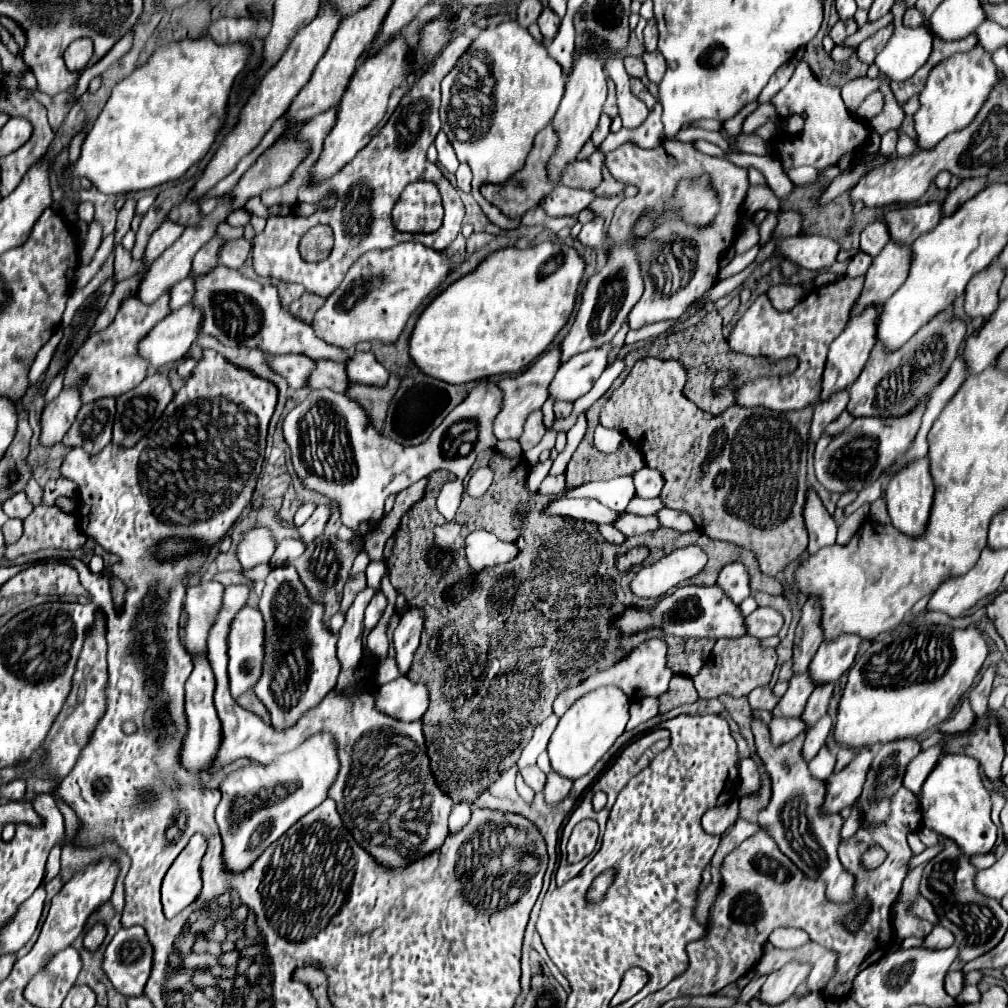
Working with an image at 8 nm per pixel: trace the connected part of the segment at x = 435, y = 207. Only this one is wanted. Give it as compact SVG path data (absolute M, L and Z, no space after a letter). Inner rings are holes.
M433 182L409 184L393 208L393 220L403 232L435 232L443 220L437 186Z

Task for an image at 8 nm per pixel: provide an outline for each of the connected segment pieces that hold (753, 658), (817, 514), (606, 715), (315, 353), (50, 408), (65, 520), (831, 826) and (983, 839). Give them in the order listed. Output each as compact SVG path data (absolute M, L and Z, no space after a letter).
M739 636L739 638L727 638L727 640L717 640L715 648L701 668L697 676L693 676L695 688L699 692L699 698L717 698L721 694L729 696L747 696L753 688L757 686L767 686L773 670L777 664L777 654L773 648L761 648L759 640L753 636Z
M813 488L807 490L807 504L803 508L803 518L805 518L807 530L809 530L807 552L813 554L823 546L835 544L837 524L835 524L833 516L825 510L819 494Z
M605 686L581 696L561 716L549 740L547 752L551 758L551 768L569 780L585 776L601 760L601 756L613 746L613 742L623 734L627 720L629 720L629 698L619 688Z
M215 266L207 276L195 276L195 294L191 298L191 306L203 312L201 332L219 338L225 346L259 346L267 354L305 354L313 360L337 360L345 362L351 358L343 348L335 348L323 340L319 340L309 324L293 318L279 304L277 288L271 284L259 284L241 276L237 270L227 266Z
M63 388L61 394L43 408L39 444L45 448L59 444L61 438L71 428L79 408L81 408L79 390L77 388Z
M35 506L23 520L23 536L15 544L5 546L5 560L45 548L77 550L85 544L85 540L87 536L79 528L79 520L73 514L65 514L55 506Z
M753 718L753 734L757 756L761 758L769 778L771 778L771 800L759 810L759 824L769 832L779 846L779 850L811 880L823 880L827 884L827 900L835 904L845 904L853 900L855 878L845 872L843 864L837 858L841 816L839 814L821 814L819 806L825 796L825 782L809 774L807 762L801 758L801 746L805 736L799 734L789 744L779 748L771 746L769 730L763 722Z
M943 756L927 776L921 792L923 826L959 844L963 854L989 852L997 842L997 826L991 820L991 794L979 776L979 762L967 756Z

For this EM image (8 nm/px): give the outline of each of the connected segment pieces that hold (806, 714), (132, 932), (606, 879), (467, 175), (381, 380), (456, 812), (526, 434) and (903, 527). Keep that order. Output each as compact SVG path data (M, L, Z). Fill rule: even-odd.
M833 684L819 686L819 688L813 690L813 694L811 694L811 698L809 698L809 702L807 702L807 706L805 706L803 714L801 714L801 720L807 724L807 730L813 728L819 718L825 716L831 694L833 694Z
M141 926L121 928L109 942L103 956L103 972L123 996L141 996L151 972L153 948Z
M603 872L595 882L593 882L593 886L591 886L591 890L589 890L589 898L591 900L601 900L603 898L603 894L605 894L605 890L611 886L611 872Z
M461 164L455 172L455 178L457 178L457 186L463 190L463 192L469 192L471 190L471 170L467 164Z
M355 352L347 364L347 376L351 382L367 384L367 386L385 386L389 380L389 372L375 360L371 352Z
M467 802L455 804L449 816L449 830L451 832L459 832L459 828L463 828L467 824L467 820L471 820L471 808Z
M541 410L531 412L531 416L527 418L527 422L524 424L523 434L519 438L524 452L541 442L543 434L545 434L545 426L543 426L543 420L541 418L543 418L541 416Z
M917 458L909 464L905 464L903 468L899 468L887 482L885 486L885 500L887 500L887 510L891 516L891 524L909 536L919 536L923 534L925 526L927 526L927 518L929 518L929 510L931 510L931 502L933 502L933 492L935 492L935 484L929 472L929 458Z

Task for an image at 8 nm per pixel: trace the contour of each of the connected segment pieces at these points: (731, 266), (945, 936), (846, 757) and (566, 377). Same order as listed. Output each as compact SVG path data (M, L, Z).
M755 245L749 251L736 255L736 257L734 257L727 266L719 269L719 276L717 276L717 280L723 280L729 276L738 274L741 270L744 270L755 260L759 250L760 246Z
M935 926L925 938L923 938L923 946L931 948L931 950L945 950L953 944L953 934L943 928L943 926Z
M841 748L841 750L837 752L837 764L835 764L835 770L833 770L833 772L841 772L853 758L855 758L855 752Z
M593 348L563 362L549 386L549 396L565 402L575 402L585 396L605 370L607 354L605 348Z

